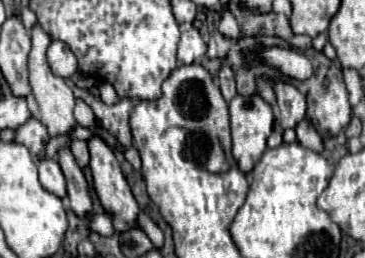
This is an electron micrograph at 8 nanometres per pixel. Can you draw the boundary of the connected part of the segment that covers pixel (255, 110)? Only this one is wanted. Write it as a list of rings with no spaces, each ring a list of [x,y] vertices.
[[[237,95],[229,103],[233,157],[239,169],[247,175],[267,149],[267,137],[273,131],[273,109],[259,95]]]

